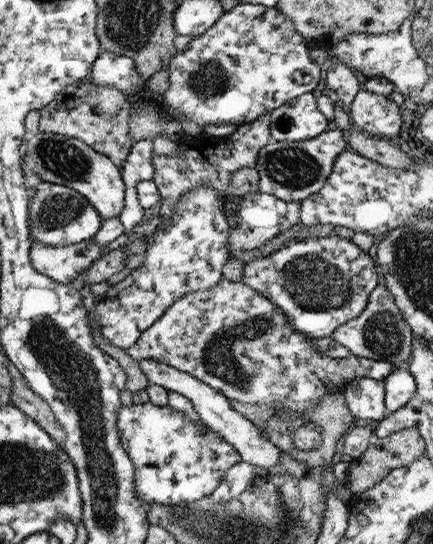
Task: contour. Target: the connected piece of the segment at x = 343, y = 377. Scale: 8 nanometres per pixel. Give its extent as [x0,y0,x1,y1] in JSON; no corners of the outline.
[125,279,394,420]

